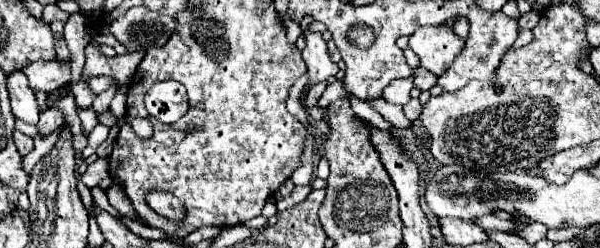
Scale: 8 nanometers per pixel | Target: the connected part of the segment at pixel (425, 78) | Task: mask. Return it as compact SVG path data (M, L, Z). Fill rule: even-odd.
M418 67L418 69L414 69L414 79L412 81L420 91L428 91L428 89L432 89L436 85L438 75L432 75L430 71L424 71L422 67Z

